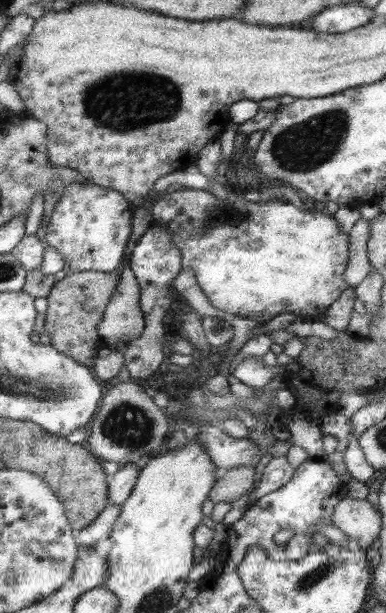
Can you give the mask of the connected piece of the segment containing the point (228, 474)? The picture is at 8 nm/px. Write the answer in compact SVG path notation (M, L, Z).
M237 466L223 470L211 488L208 498L213 503L231 503L248 494L255 480L255 469L251 466Z

